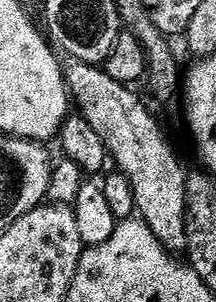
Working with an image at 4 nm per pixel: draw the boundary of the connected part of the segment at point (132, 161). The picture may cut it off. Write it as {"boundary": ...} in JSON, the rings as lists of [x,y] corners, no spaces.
{"boundary":[[[75,60],[69,64],[65,66],[64,72],[70,100],[80,116],[92,123],[92,128],[100,134],[100,139],[104,139],[104,147],[108,147],[110,160],[117,172],[123,173],[128,183],[132,183],[137,216],[171,255],[185,254],[190,248],[186,226],[188,169],[182,166],[177,151],[170,146],[161,123],[131,86],[116,83],[116,79],[112,79],[105,68]]]}

